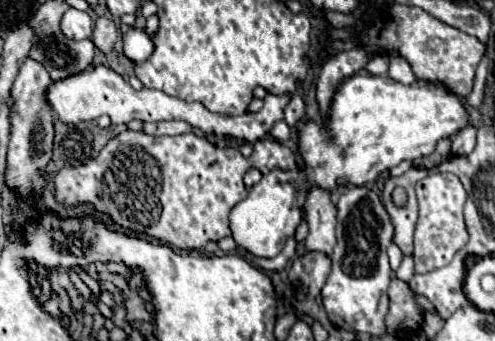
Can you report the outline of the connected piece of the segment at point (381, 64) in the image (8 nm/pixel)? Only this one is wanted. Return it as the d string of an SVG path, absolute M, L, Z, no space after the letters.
M375 55L367 63L365 71L371 73L371 75L387 75L387 71L389 71L389 57L387 55Z

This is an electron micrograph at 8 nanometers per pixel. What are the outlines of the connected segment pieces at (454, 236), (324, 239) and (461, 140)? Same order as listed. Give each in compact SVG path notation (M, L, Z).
M435 173L427 175L417 183L417 199L419 199L419 223L415 229L415 271L427 273L447 265L455 251L459 251L469 235L463 221L463 203L467 193L459 179L453 173Z
M309 189L307 193L307 225L309 225L309 235L305 239L305 251L319 251L325 255L331 255L335 247L335 205L329 199L329 193L323 189Z
M467 125L465 129L461 129L455 137L453 137L453 153L459 155L467 155L473 151L475 147L475 137L477 137L477 125Z

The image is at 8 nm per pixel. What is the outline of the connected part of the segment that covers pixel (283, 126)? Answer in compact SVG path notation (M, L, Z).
M277 121L277 123L271 127L271 131L269 131L269 135L275 137L277 141L289 139L289 133L291 133L291 129L289 129L289 125L287 125L285 121Z

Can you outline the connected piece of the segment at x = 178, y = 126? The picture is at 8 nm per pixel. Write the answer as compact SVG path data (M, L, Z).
M161 121L161 123L143 123L143 133L147 135L183 135L193 127L185 121Z

